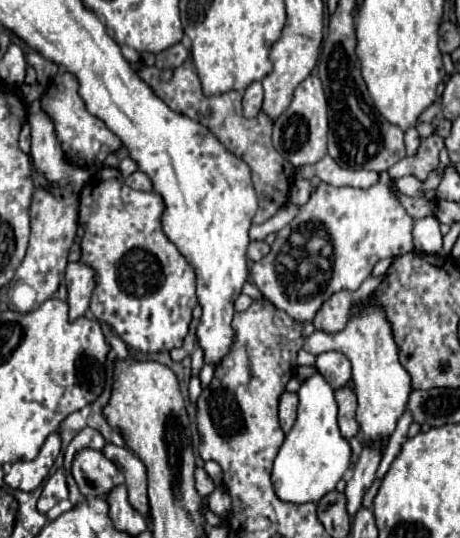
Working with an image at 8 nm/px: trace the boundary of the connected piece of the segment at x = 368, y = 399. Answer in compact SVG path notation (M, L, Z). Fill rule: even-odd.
M370 303L362 309L360 315L354 315L344 331L334 335L310 335L304 341L304 351L312 355L324 353L324 349L334 349L344 353L352 363L352 383L358 397L358 409L356 409L356 421L360 427L360 433L366 437L366 443L384 447L388 443L388 437L394 433L398 419L406 411L406 401L412 391L410 387L410 375L398 361L398 347L392 337L392 327L384 315L384 311Z

